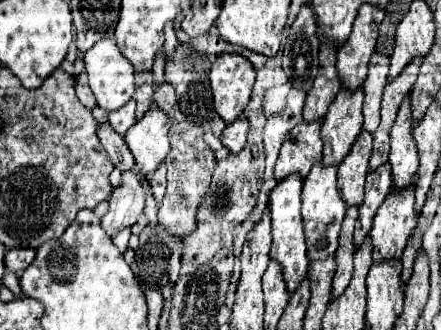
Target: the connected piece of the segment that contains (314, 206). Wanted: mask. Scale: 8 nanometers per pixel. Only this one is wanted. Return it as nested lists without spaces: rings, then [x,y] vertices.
[[[312,166],[310,174],[304,178],[302,188],[302,220],[304,220],[304,236],[306,236],[306,256],[308,260],[324,260],[330,258],[338,248],[340,224],[346,214],[346,204],[336,186],[336,166]]]

